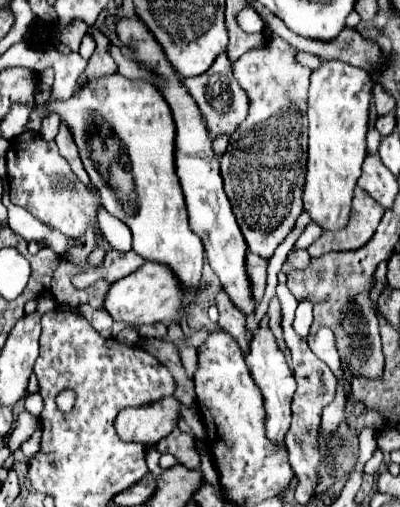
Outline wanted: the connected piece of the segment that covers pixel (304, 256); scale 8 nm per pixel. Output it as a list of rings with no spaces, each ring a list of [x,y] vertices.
[[[296,251],[296,253],[290,253],[288,259],[286,259],[286,263],[284,263],[284,267],[282,267],[282,271],[288,273],[288,271],[292,271],[292,269],[304,269],[304,267],[310,265],[310,261],[312,261],[312,259],[310,259],[308,251]]]

